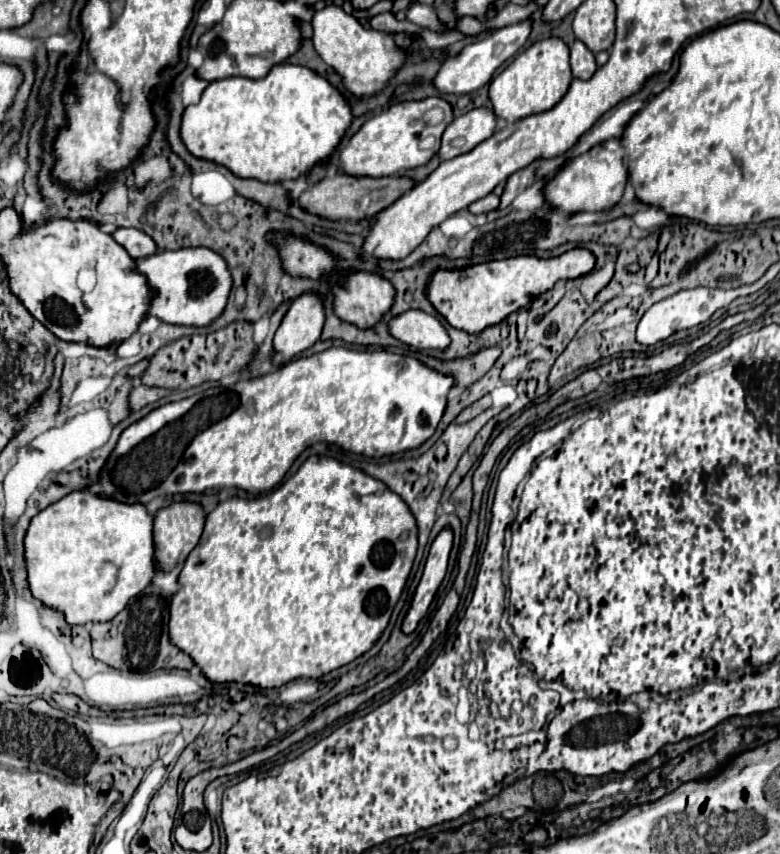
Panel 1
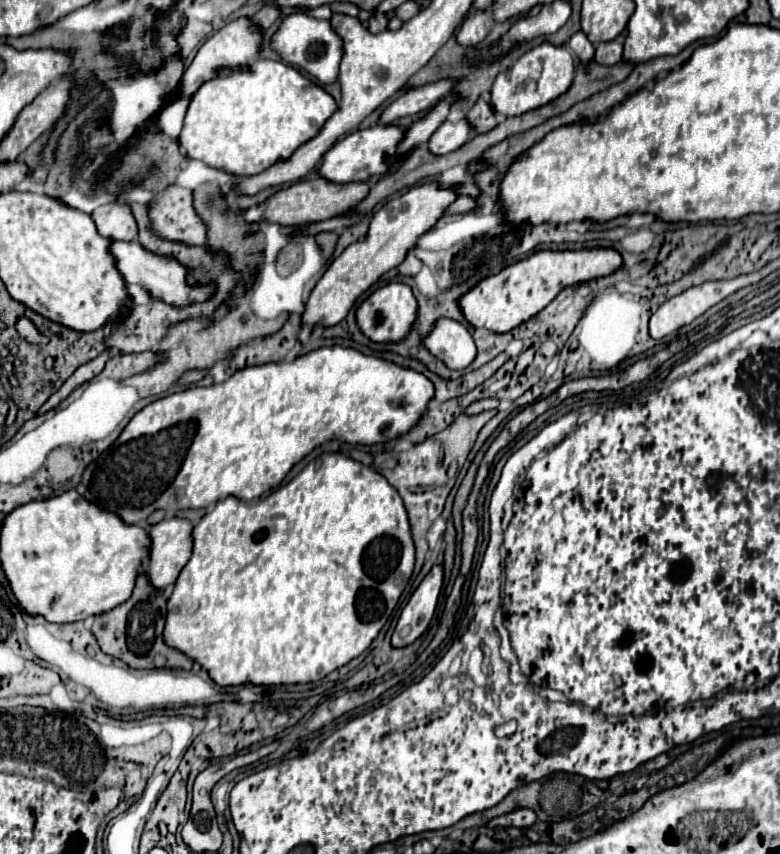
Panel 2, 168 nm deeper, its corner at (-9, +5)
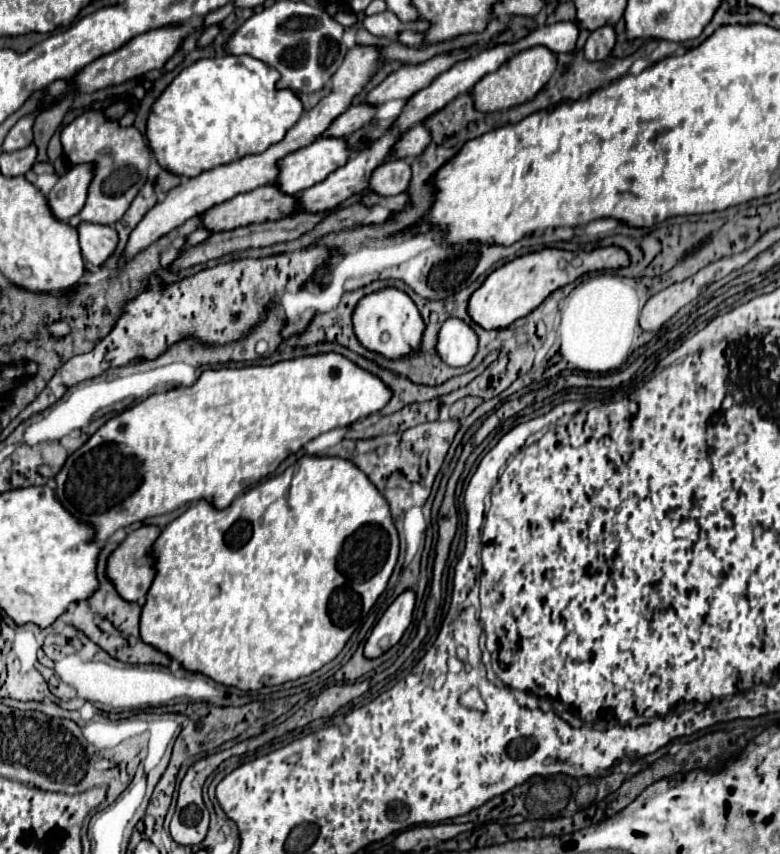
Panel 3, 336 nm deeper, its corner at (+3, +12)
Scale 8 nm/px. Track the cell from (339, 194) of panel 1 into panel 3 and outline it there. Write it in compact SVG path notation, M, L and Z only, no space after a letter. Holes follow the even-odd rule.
M267 184L267 186L259 186L259 188L255 188L251 192L245 192L245 194L237 194L235 198L209 208L207 212L201 214L201 224L203 224L203 228L207 228L211 232L225 232L225 230L233 230L233 228L247 226L247 224L253 224L253 222L279 220L279 218L289 216L293 210L295 210L295 198L287 196L287 194L281 194L277 190L277 186Z

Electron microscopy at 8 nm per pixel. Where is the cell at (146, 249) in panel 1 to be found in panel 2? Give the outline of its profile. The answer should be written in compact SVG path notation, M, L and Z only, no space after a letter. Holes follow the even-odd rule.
M107 203L101 205L93 215L97 221L97 231L105 237L113 237L115 241L137 241L139 227L131 215L131 209L123 203Z

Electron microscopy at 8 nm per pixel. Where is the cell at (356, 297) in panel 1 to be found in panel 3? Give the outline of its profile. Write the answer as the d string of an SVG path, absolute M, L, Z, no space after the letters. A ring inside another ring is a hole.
M385 288L381 292L365 296L353 312L353 328L359 342L367 350L385 356L387 360L401 360L413 356L421 348L425 332L425 324L417 306L405 292L397 288Z

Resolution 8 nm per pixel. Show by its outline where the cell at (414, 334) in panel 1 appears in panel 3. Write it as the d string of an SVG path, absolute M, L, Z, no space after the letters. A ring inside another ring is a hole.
M459 318L445 320L439 330L437 352L449 366L467 366L477 354L479 338L475 330Z

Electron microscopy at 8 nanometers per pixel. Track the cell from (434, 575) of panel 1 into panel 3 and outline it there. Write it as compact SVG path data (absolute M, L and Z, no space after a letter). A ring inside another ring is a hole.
M407 590L385 610L385 614L375 624L371 636L365 642L365 650L363 650L365 658L369 660L377 658L401 640L403 632L411 622L413 606L415 606L415 594Z

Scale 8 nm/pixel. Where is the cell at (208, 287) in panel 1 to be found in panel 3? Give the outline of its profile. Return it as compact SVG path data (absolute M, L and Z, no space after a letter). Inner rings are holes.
M81 222L77 226L79 232L79 244L81 244L81 256L87 264L99 268L115 250L117 244L117 232L113 226L105 224L91 224Z

